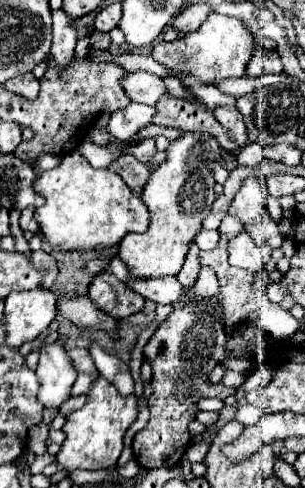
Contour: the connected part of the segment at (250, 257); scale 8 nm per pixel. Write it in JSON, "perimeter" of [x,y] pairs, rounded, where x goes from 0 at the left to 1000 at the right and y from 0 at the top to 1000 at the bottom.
{"perimeter":[[[787,475],[748,496],[748,516],[754,516],[754,541],[807,549],[833,561],[859,553],[872,533],[885,529],[885,504],[879,500],[839,500],[820,480]]]}

